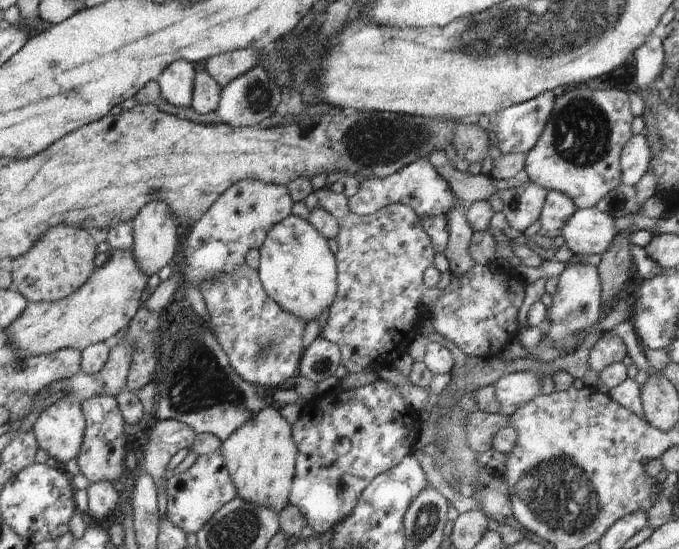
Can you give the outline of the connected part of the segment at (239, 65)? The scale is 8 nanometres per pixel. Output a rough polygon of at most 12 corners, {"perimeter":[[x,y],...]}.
{"perimeter":[[262,51],[221,53],[203,68],[222,89],[230,80],[259,67]]}

